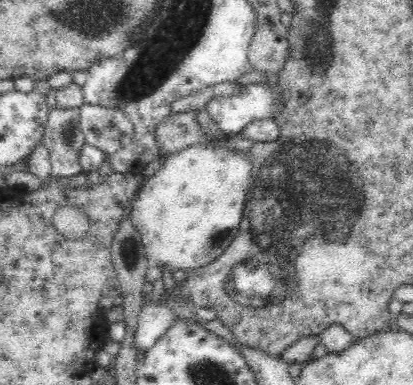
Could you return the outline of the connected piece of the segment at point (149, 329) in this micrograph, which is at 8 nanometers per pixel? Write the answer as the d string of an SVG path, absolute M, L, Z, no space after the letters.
M164 303L145 305L138 315L138 325L134 334L134 342L138 351L146 352L175 321L173 311Z

